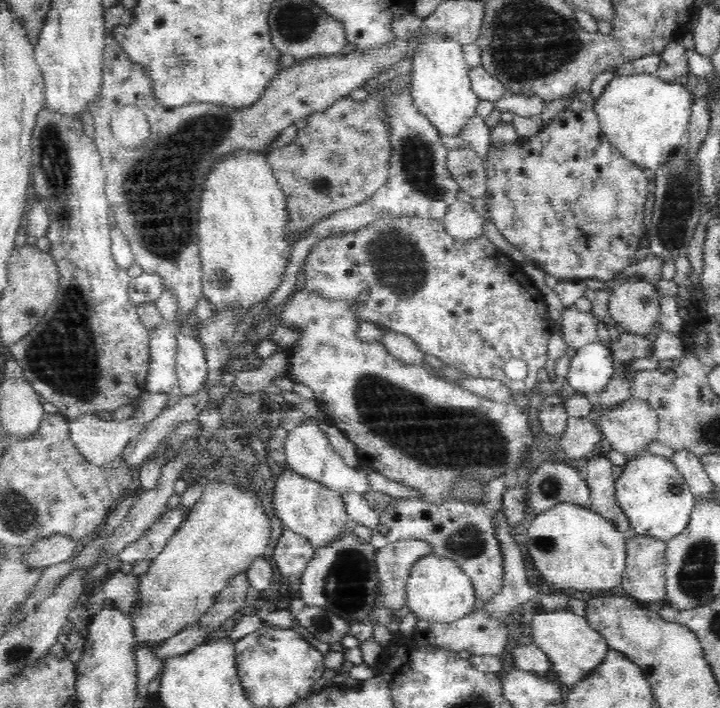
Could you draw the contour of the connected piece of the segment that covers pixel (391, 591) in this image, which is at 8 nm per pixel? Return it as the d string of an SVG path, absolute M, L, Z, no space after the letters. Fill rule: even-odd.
M406 538L378 549L375 558L381 579L378 604L384 603L394 614L403 613L410 566L428 552L433 552L432 543L417 538Z

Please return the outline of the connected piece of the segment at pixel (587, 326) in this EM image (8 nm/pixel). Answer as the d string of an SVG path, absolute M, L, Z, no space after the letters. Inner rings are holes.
M570 306L563 312L564 330L562 337L566 345L580 349L597 338L597 320L591 313L578 312Z

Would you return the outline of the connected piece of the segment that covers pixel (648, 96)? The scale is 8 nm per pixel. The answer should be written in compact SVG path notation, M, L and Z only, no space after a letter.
M655 73L628 74L612 76L600 96L595 99L592 110L598 119L598 127L607 139L628 160L634 161L641 169L656 168L666 154L676 148L686 135L688 118L690 118L693 93L684 89L680 83L664 81Z

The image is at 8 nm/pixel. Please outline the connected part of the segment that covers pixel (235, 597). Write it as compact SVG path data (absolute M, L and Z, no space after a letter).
M241 573L234 576L229 585L217 594L215 603L201 618L201 622L205 622L207 626L211 626L211 628L218 631L221 623L230 618L244 605L248 588L246 574Z

